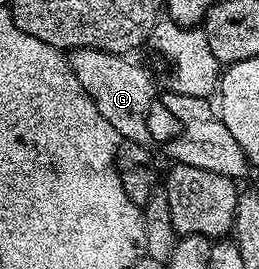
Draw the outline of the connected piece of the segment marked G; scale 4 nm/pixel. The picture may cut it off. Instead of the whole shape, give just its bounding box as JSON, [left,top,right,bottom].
[71,47,156,144]

